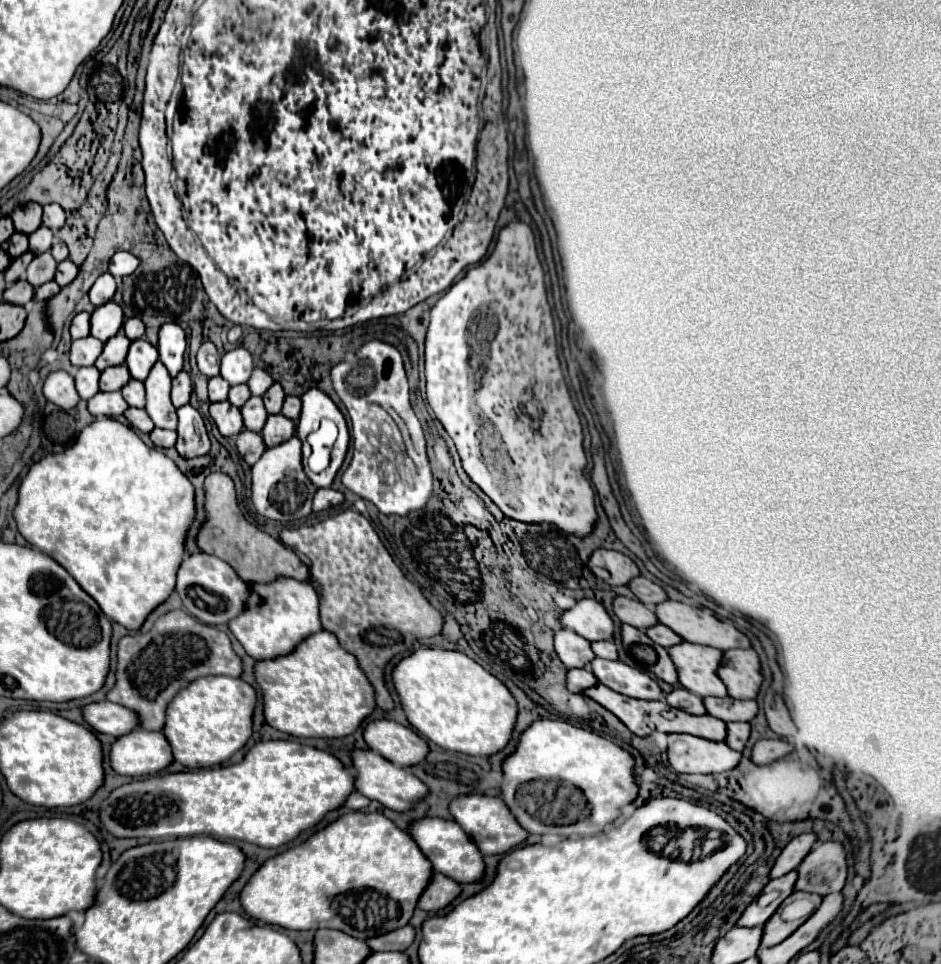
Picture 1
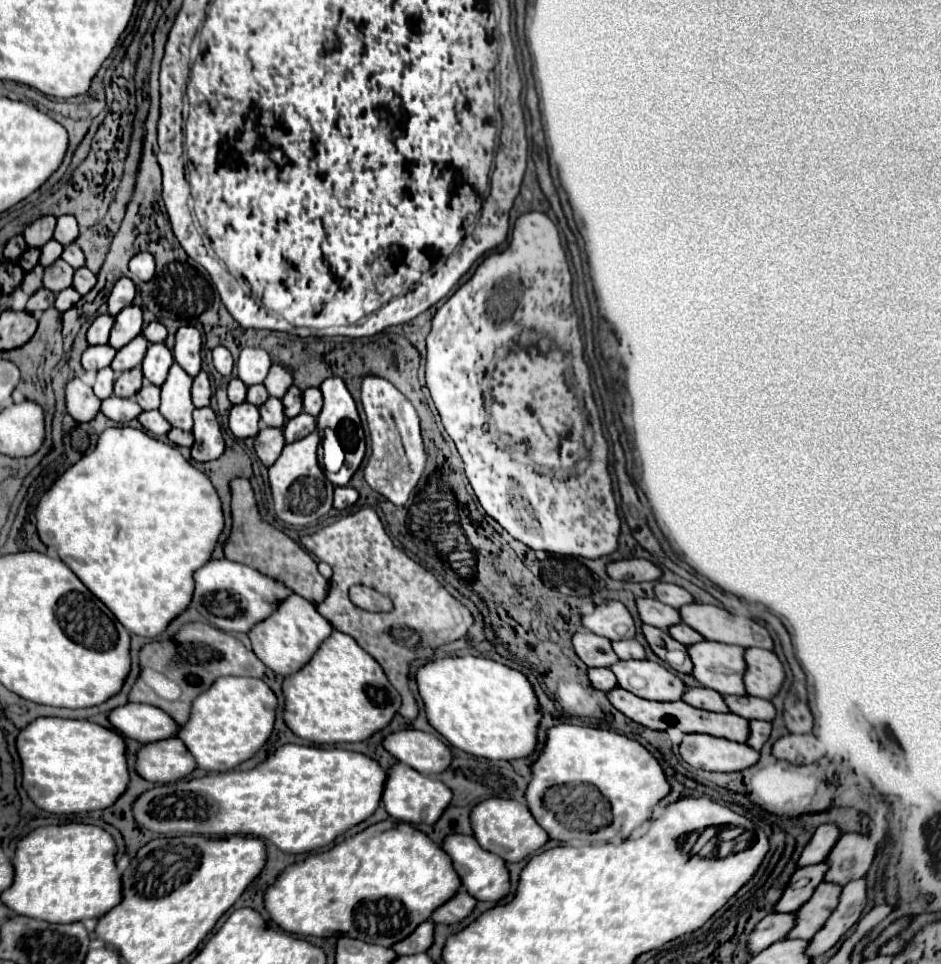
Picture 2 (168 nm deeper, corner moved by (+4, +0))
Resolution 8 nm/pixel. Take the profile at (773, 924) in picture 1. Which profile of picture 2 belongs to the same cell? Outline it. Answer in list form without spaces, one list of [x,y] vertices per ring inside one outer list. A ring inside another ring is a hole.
[[[821,882],[819,890],[815,890],[813,898],[797,912],[797,922],[793,930],[787,934],[787,938],[813,938],[815,932],[823,928],[823,922],[831,916],[831,910],[839,904],[839,894],[843,886],[831,884],[831,882]]]

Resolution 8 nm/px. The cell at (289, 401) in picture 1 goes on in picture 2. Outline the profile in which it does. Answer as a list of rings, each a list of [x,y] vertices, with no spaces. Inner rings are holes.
[[[309,388],[303,392],[303,412],[317,416],[321,410],[321,390],[319,388]]]

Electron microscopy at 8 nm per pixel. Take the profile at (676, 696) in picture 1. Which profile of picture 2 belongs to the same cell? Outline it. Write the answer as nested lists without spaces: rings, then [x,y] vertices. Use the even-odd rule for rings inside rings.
[[[689,688],[683,700],[695,708],[703,708],[711,712],[727,712],[727,704],[723,702],[723,696],[711,688]]]

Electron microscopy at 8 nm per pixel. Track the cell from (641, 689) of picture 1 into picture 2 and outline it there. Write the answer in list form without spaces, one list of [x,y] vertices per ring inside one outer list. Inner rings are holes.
[[[619,660],[611,666],[619,686],[645,700],[671,702],[685,694],[685,682],[661,662],[651,660]]]

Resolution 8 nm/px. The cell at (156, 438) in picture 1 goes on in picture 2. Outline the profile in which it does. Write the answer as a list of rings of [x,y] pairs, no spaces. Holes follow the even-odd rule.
[[[173,428],[169,432],[169,440],[177,446],[189,446],[189,448],[191,448],[191,442],[195,442],[191,432],[185,432],[185,430],[179,430],[179,428]]]

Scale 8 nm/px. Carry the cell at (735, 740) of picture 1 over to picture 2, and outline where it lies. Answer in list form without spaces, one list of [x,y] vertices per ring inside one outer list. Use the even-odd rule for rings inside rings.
[[[751,720],[751,736],[747,740],[747,744],[751,744],[751,748],[761,750],[763,744],[769,740],[769,736],[771,736],[771,722]]]

